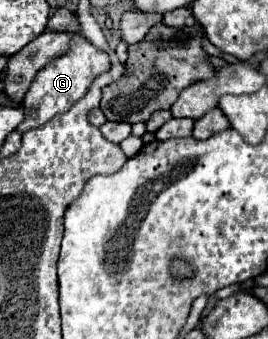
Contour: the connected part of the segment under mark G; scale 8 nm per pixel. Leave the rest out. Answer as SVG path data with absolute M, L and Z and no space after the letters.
M80 32L72 34L68 46L70 46L70 50L66 54L56 56L50 64L46 64L42 70L38 70L36 80L32 80L32 84L24 96L24 102L22 102L26 118L18 126L20 132L26 132L30 128L38 128L38 126L46 124L52 116L66 112L70 108L70 104L74 104L78 98L82 98L88 92L92 80L98 74L110 70L108 54L98 50L84 34L80 34Z

